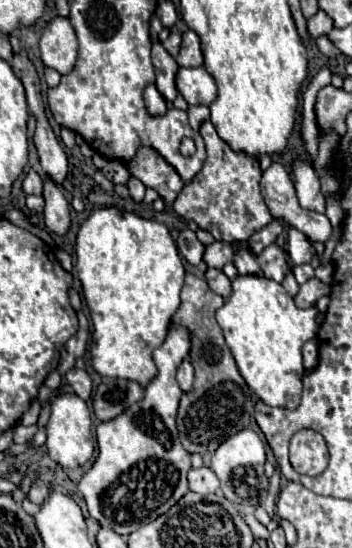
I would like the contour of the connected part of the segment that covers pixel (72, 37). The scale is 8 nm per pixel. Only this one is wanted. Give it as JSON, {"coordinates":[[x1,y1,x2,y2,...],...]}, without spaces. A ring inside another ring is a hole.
{"coordinates":[[62,16,50,20,40,38,42,62,58,70,60,74,68,74,68,70,72,70,76,62,76,52,78,52,78,38,70,20]]}

